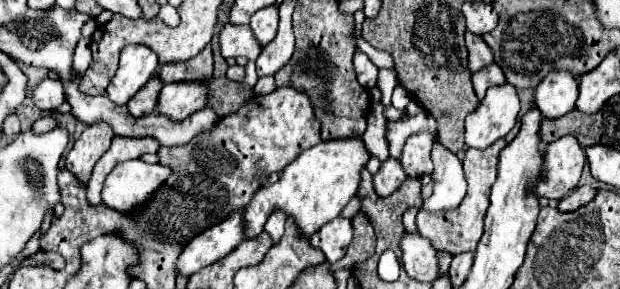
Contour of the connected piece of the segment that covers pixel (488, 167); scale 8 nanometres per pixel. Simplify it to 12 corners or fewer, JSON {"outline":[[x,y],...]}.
{"outline":[[506,142],[466,150],[468,194],[416,226],[450,256],[476,250]]}

